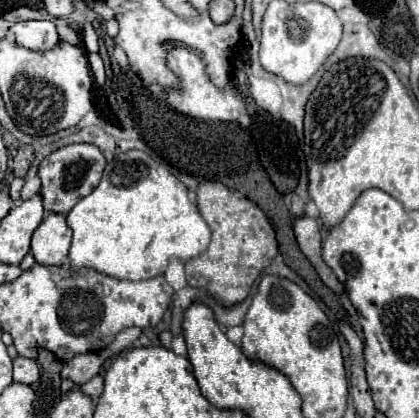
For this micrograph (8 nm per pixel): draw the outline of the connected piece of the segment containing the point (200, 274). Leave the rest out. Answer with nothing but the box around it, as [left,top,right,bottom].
[186,181,278,305]

